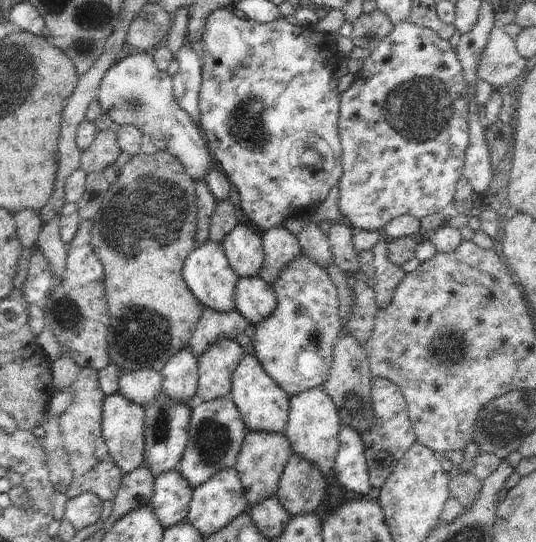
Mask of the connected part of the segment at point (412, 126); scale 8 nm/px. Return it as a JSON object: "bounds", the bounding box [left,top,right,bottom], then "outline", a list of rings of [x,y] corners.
{"bounds":[337,20,470,232],"outline":[[[406,20],[394,25],[392,32],[373,50],[365,60],[359,75],[355,77],[351,86],[341,94],[342,100],[339,110],[339,137],[342,145],[343,171],[337,182],[340,195],[338,208],[348,218],[354,227],[353,232],[382,230],[393,218],[400,215],[412,215],[416,218],[439,213],[455,200],[460,194],[457,193],[456,183],[463,177],[466,149],[469,145],[469,102],[470,92],[464,78],[462,63],[458,58],[455,48],[446,39],[442,39],[431,28],[423,27]]]}

